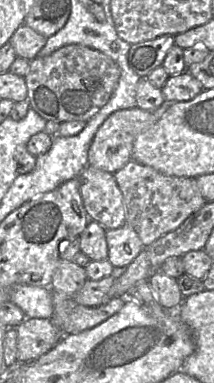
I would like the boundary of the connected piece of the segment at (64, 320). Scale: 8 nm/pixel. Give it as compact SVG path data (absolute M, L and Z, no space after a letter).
M52 292L52 297L53 314L50 320L64 335L80 333L99 325L116 314L126 299L114 297L100 306L87 307L62 292Z

